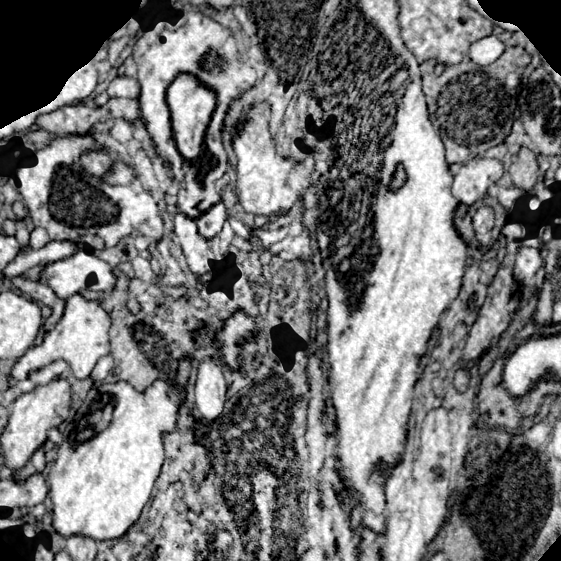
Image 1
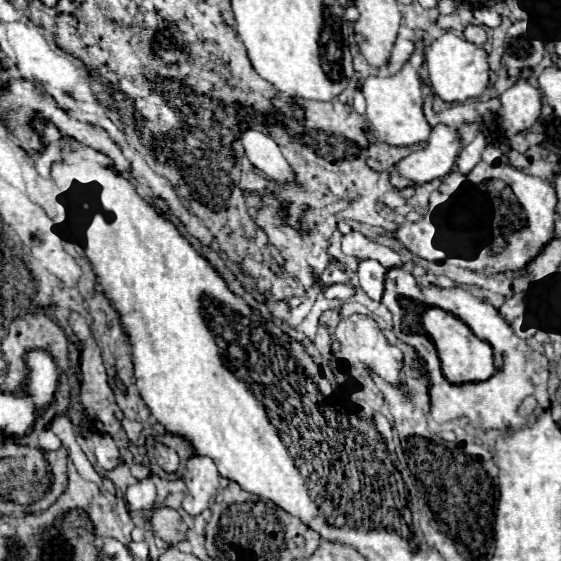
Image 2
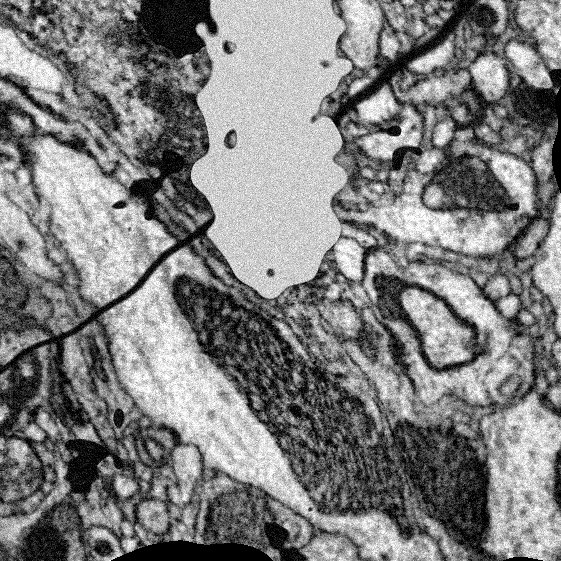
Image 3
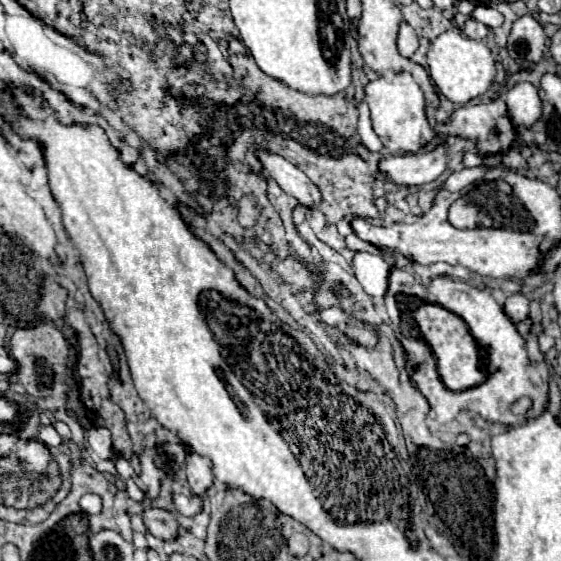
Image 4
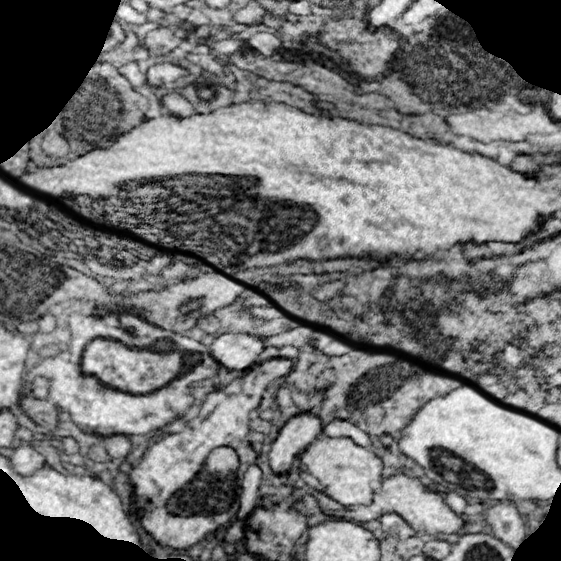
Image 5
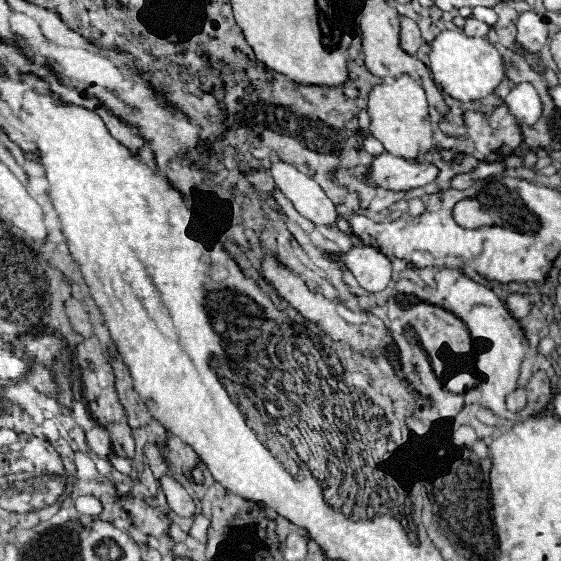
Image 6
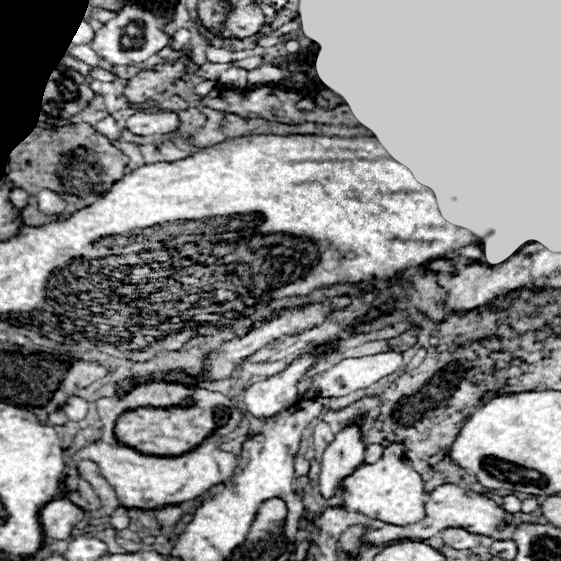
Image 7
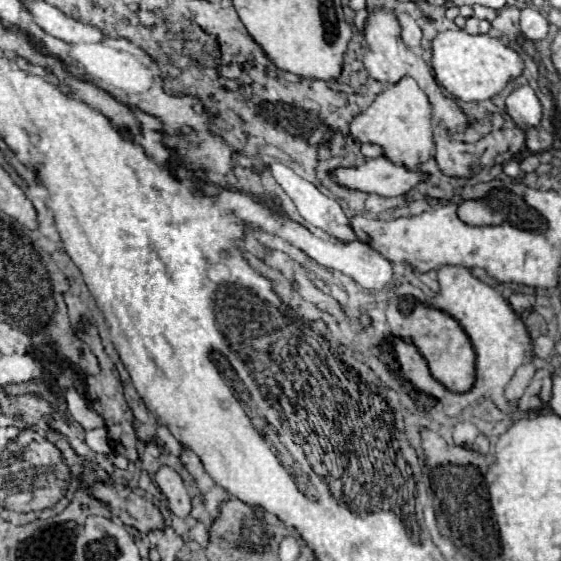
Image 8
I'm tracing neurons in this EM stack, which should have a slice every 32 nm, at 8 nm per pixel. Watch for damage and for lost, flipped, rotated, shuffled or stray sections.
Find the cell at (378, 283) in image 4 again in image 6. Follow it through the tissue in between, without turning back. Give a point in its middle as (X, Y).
(372, 271)

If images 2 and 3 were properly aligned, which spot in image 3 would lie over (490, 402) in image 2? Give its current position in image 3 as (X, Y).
(475, 382)

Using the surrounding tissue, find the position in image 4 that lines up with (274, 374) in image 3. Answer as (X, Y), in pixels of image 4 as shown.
(291, 388)

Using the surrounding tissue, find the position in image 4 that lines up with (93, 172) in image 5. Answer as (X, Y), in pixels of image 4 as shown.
(296, 499)

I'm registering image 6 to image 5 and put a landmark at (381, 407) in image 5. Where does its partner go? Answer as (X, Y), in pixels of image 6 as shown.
(330, 120)

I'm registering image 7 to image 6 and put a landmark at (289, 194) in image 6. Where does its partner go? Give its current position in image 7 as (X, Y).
(370, 358)

